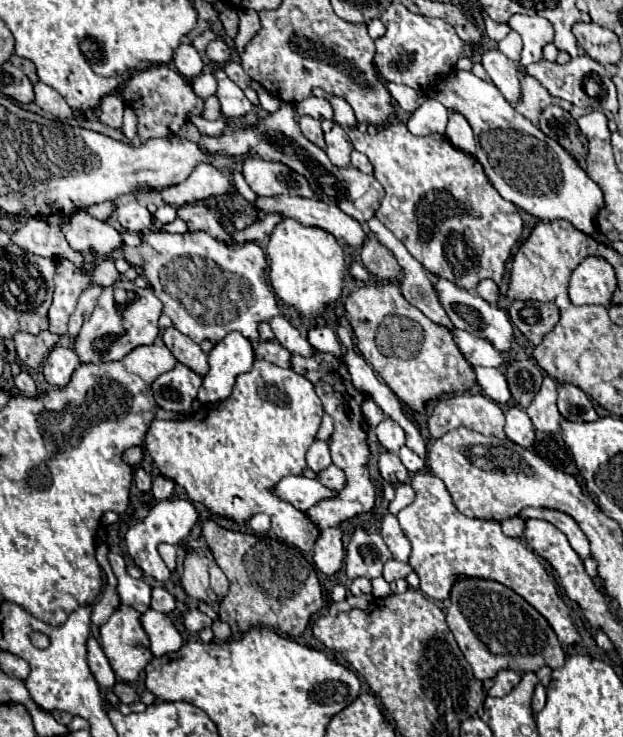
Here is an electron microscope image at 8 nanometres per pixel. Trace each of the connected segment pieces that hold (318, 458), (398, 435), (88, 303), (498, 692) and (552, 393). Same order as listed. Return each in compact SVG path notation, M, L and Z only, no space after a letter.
M316 440L316 442L308 448L308 452L306 452L306 462L308 462L308 468L312 468L314 472L320 472L320 470L324 470L328 464L332 464L328 444Z
M390 418L376 426L376 436L388 452L398 452L404 446L404 430Z
M90 284L82 294L80 294L80 300L78 300L78 306L74 310L74 314L70 316L70 324L68 324L68 332L70 332L70 340L76 336L76 332L80 330L84 318L88 318L96 306L96 300L98 296L102 294L102 286L100 284Z
M504 670L504 672L498 672L496 678L494 678L494 686L488 690L488 696L506 696L516 684L520 682L520 674L518 672L512 672L512 670Z
M546 374L540 392L532 400L532 404L526 408L526 414L530 416L536 430L544 430L544 432L560 430L562 416L556 408L556 390L558 390L558 382Z

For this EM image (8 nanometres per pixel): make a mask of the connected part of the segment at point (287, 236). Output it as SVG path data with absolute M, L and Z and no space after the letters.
M284 218L270 234L266 252L270 264L270 286L284 304L294 306L302 316L320 316L324 306L340 296L346 254L330 232L318 226L304 226L294 218Z

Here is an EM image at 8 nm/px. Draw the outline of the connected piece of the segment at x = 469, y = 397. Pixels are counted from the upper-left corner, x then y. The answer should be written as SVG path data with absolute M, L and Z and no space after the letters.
M456 394L434 404L428 416L428 432L432 438L466 426L484 436L506 438L502 408L484 394Z

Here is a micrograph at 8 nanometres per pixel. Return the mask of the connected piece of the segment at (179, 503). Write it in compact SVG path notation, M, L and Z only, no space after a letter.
M168 498L168 500L156 502L154 508L150 510L150 514L144 520L138 520L134 526L130 526L128 532L126 532L126 548L128 548L130 558L134 560L134 564L146 576L150 576L158 582L166 582L172 572L168 570L168 566L160 558L158 544L160 542L178 544L192 532L196 522L198 522L198 510L196 510L192 500L188 500L188 498L186 500L184 498Z

